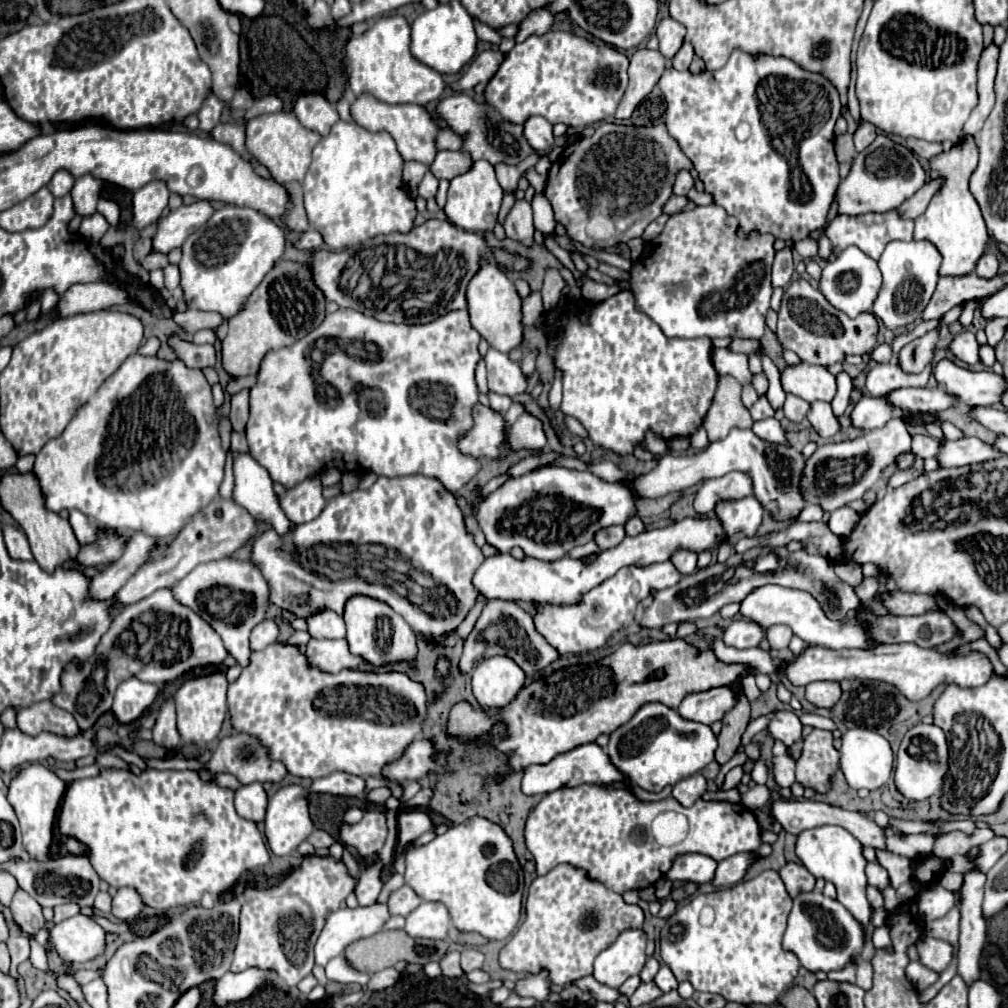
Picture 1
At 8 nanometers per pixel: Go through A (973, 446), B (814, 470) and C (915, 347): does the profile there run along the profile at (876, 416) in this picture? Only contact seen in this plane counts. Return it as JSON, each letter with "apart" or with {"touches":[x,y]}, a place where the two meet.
{"A":"apart","B":{"touches":[879,426]},"C":"apart"}

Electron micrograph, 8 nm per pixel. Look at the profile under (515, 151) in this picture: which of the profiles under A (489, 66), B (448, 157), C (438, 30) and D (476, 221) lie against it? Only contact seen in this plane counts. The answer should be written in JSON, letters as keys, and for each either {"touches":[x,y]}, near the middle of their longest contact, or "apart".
{"A":{"touches":[458,92]},"B":{"touches":[469,153]},"C":"apart","D":{"touches":[485,161]}}

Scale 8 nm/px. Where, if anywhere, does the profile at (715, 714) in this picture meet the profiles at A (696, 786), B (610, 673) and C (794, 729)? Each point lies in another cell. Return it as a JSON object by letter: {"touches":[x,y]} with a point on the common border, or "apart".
{"A":"apart","B":{"touches":[713,688]},"C":"apart"}

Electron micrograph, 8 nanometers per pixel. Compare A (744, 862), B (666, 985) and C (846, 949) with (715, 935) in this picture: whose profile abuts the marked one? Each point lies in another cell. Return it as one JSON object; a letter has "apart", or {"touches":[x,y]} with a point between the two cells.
{"A":{"touches":[730,885]},"B":{"touches":[672,972]},"C":{"touches":[784,933]}}

